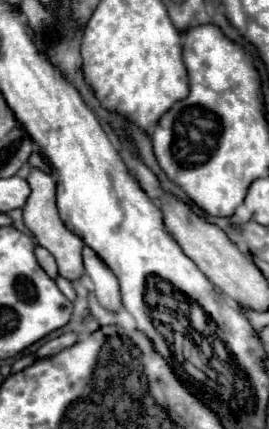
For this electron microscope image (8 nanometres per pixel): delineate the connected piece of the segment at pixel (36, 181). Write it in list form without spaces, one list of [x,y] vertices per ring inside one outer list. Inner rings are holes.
[[[34,168],[28,174],[28,184],[32,188],[32,194],[30,194],[30,198],[26,200],[26,206],[24,206],[24,224],[26,224],[26,228],[34,234],[38,246],[46,248],[56,258],[60,276],[64,276],[72,282],[82,278],[84,276],[84,266],[82,266],[82,246],[84,246],[84,242],[76,234],[72,234],[58,216],[56,196],[54,196],[56,194],[56,182],[52,180],[52,176],[48,176],[42,170]]]

